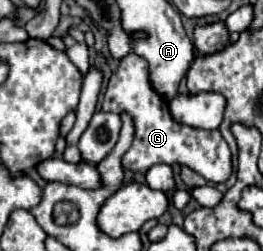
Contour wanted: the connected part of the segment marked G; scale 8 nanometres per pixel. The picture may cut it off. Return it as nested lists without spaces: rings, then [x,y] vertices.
[[[134,53],[126,55],[120,61],[120,67],[112,73],[102,101],[102,111],[112,111],[118,115],[128,113],[132,117],[134,141],[122,157],[124,169],[130,169],[134,173],[146,173],[156,163],[182,167],[188,165],[194,173],[202,175],[206,181],[212,183],[224,183],[232,173],[230,149],[226,141],[220,137],[220,131],[214,129],[200,133],[194,127],[176,123],[168,113],[168,101],[164,101],[164,97],[160,97],[160,93],[152,89],[148,77],[148,63]]]

